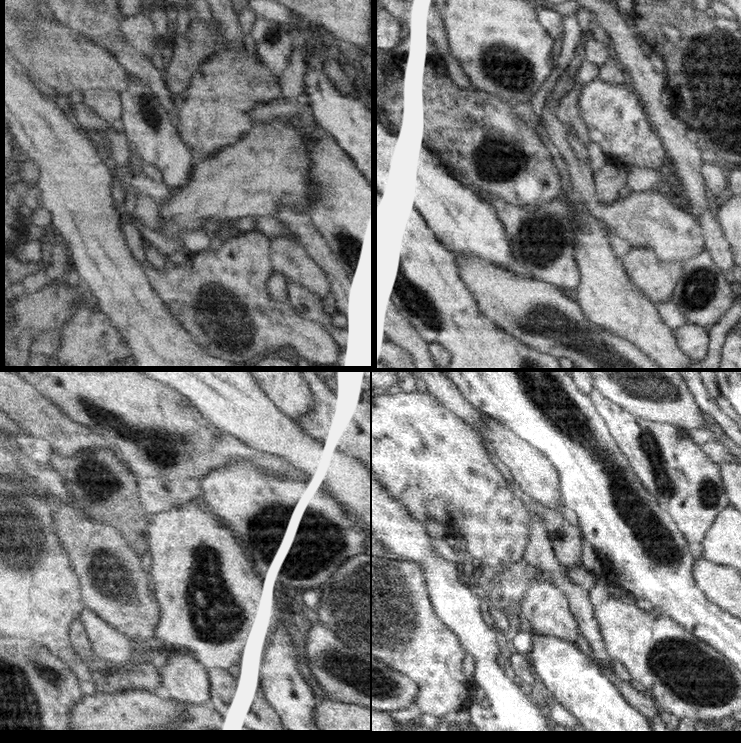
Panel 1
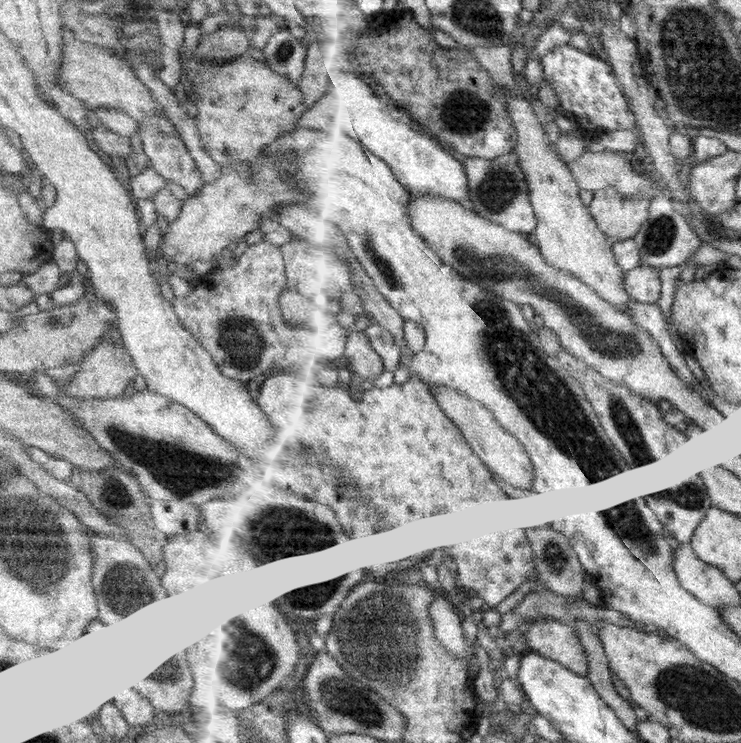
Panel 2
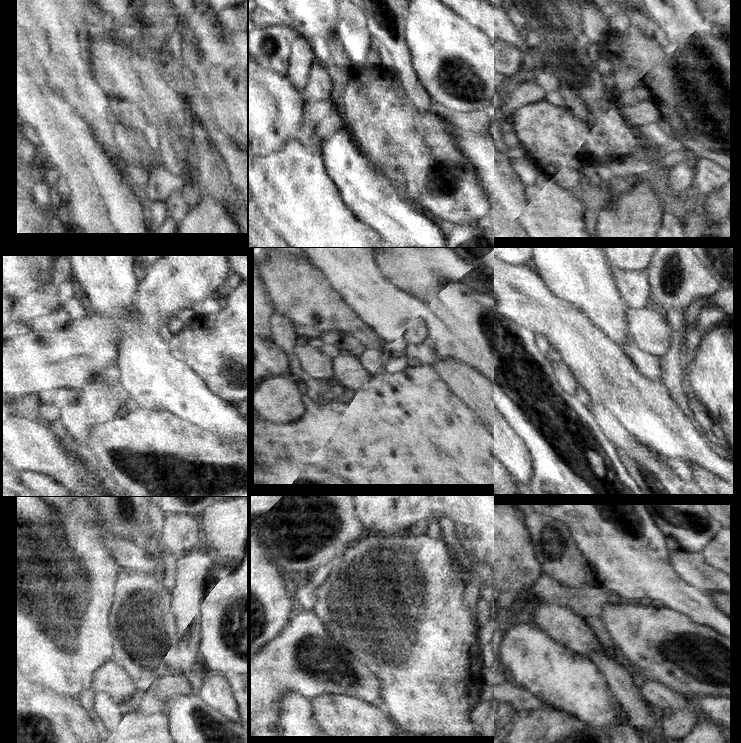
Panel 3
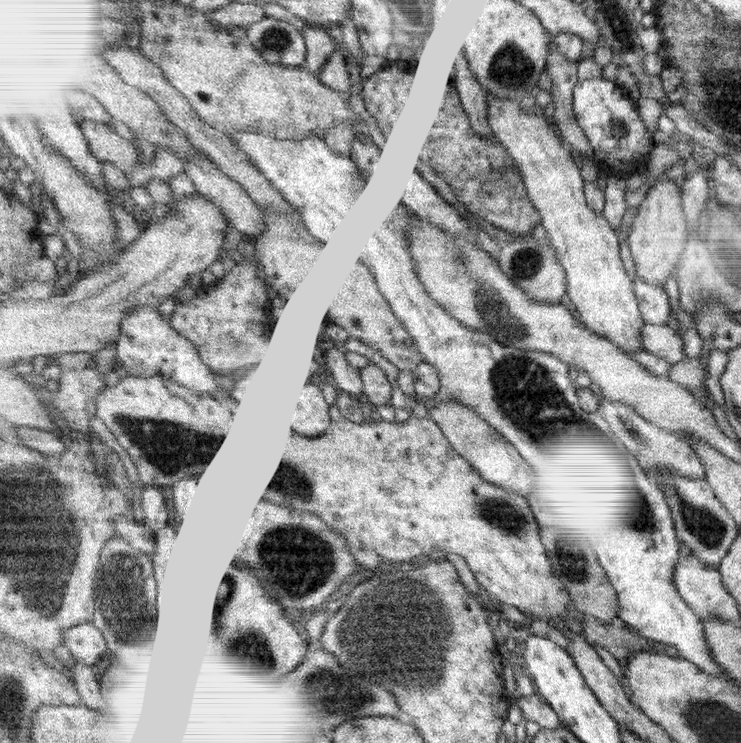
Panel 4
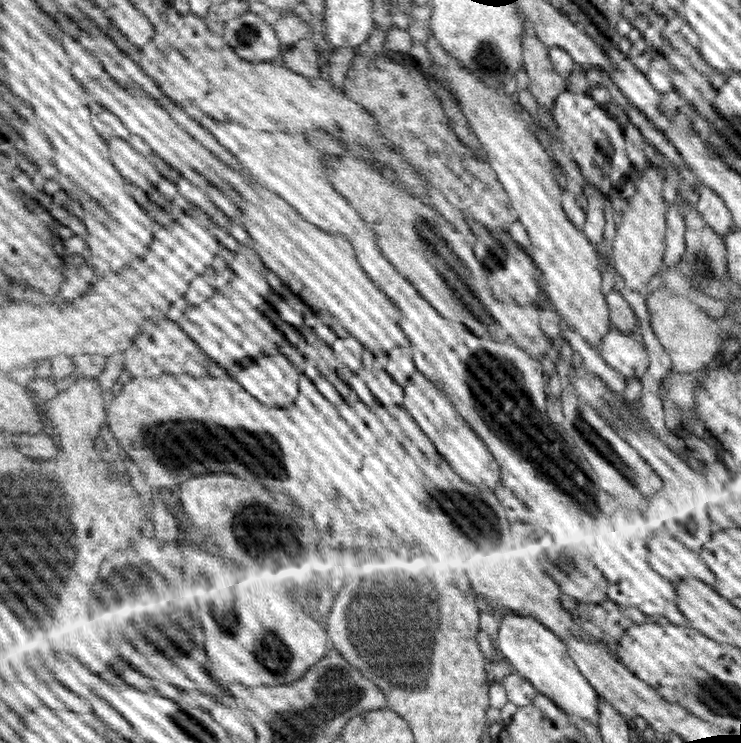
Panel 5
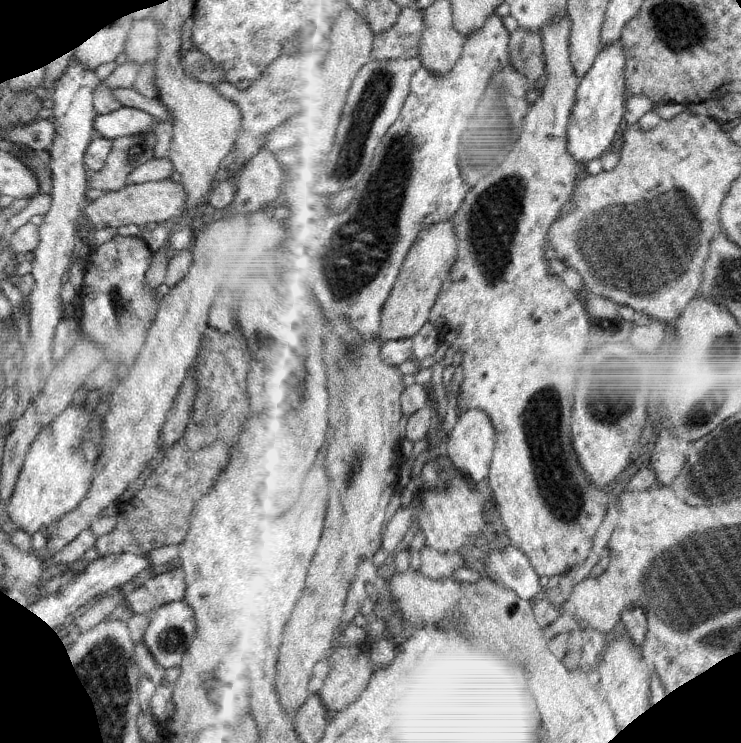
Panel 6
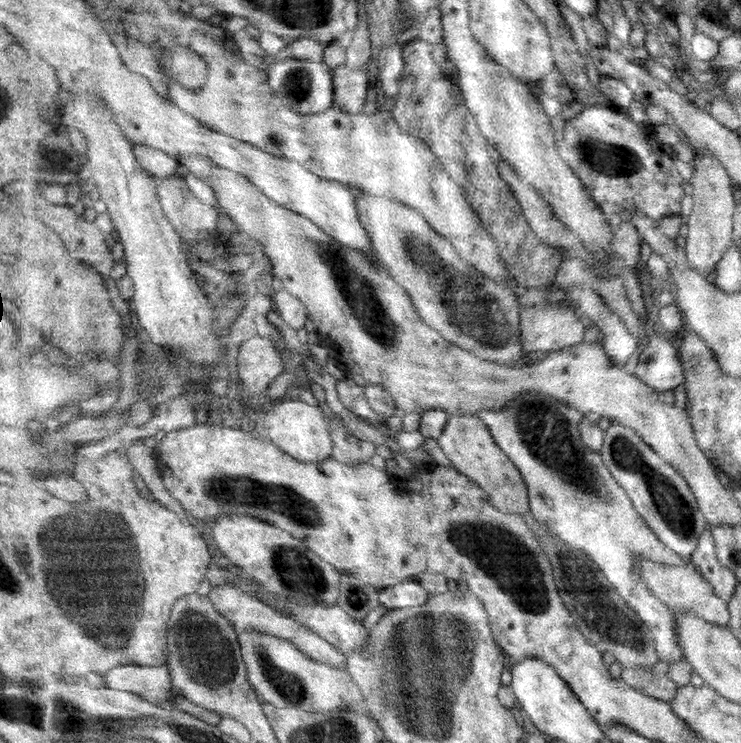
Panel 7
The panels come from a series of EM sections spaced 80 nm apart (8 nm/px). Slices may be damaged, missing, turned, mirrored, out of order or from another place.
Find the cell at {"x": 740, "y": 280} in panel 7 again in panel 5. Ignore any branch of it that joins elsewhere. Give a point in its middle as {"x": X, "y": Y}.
{"x": 676, "y": 242}

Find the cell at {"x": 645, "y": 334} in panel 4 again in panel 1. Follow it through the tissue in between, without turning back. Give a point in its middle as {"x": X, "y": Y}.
{"x": 694, "y": 340}

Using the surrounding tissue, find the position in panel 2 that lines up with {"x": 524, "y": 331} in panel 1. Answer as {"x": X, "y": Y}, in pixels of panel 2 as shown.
{"x": 483, "y": 279}

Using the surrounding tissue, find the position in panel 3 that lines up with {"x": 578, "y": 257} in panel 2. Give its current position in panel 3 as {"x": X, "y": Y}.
{"x": 584, "y": 291}

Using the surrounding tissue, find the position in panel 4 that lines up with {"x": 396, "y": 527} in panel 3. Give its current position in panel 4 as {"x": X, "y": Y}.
{"x": 398, "y": 564}

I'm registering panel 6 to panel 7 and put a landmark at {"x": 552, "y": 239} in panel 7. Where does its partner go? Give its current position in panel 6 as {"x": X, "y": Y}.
{"x": 206, "y": 351}

